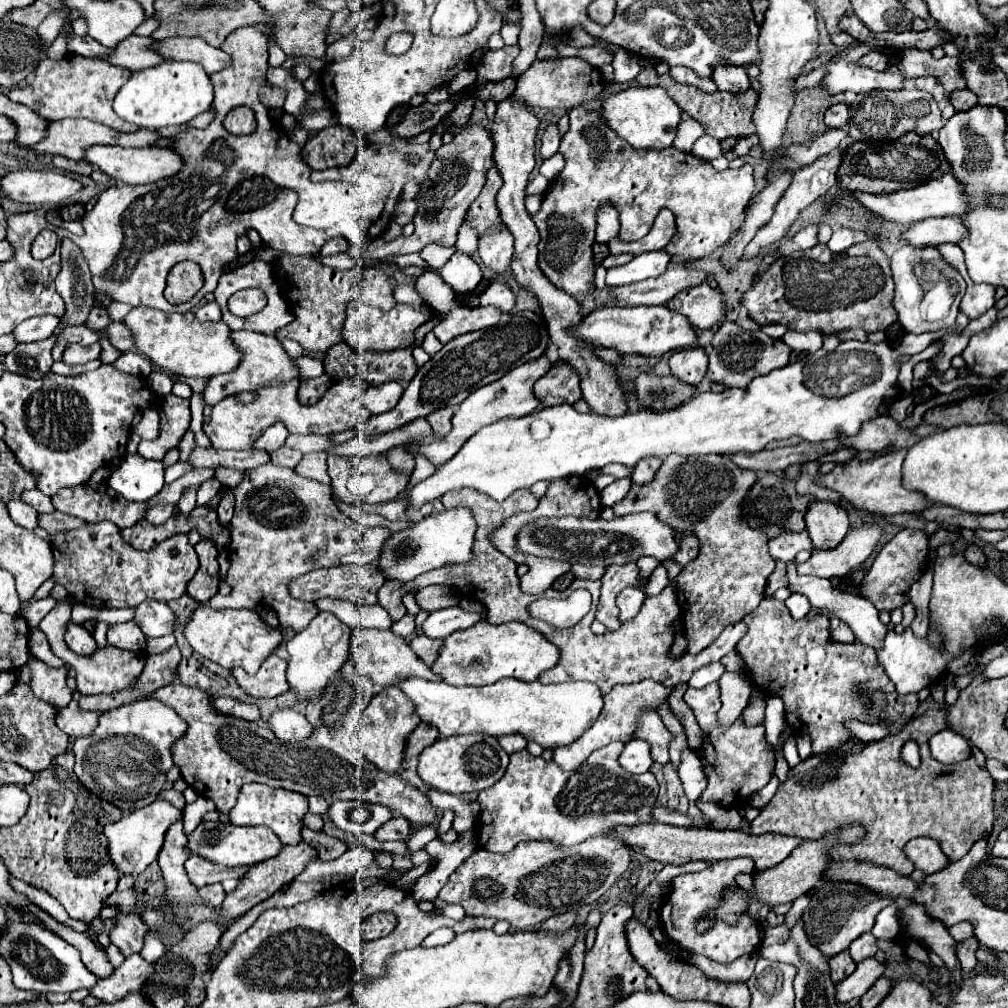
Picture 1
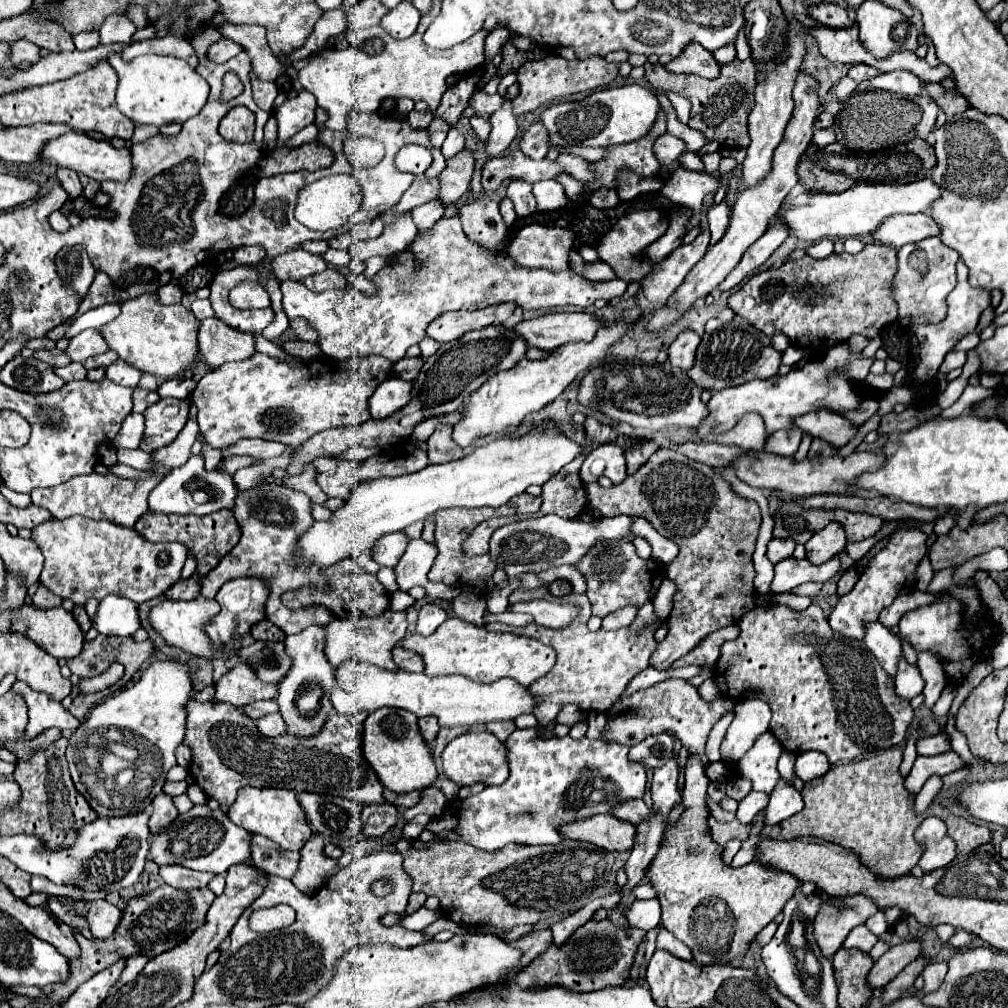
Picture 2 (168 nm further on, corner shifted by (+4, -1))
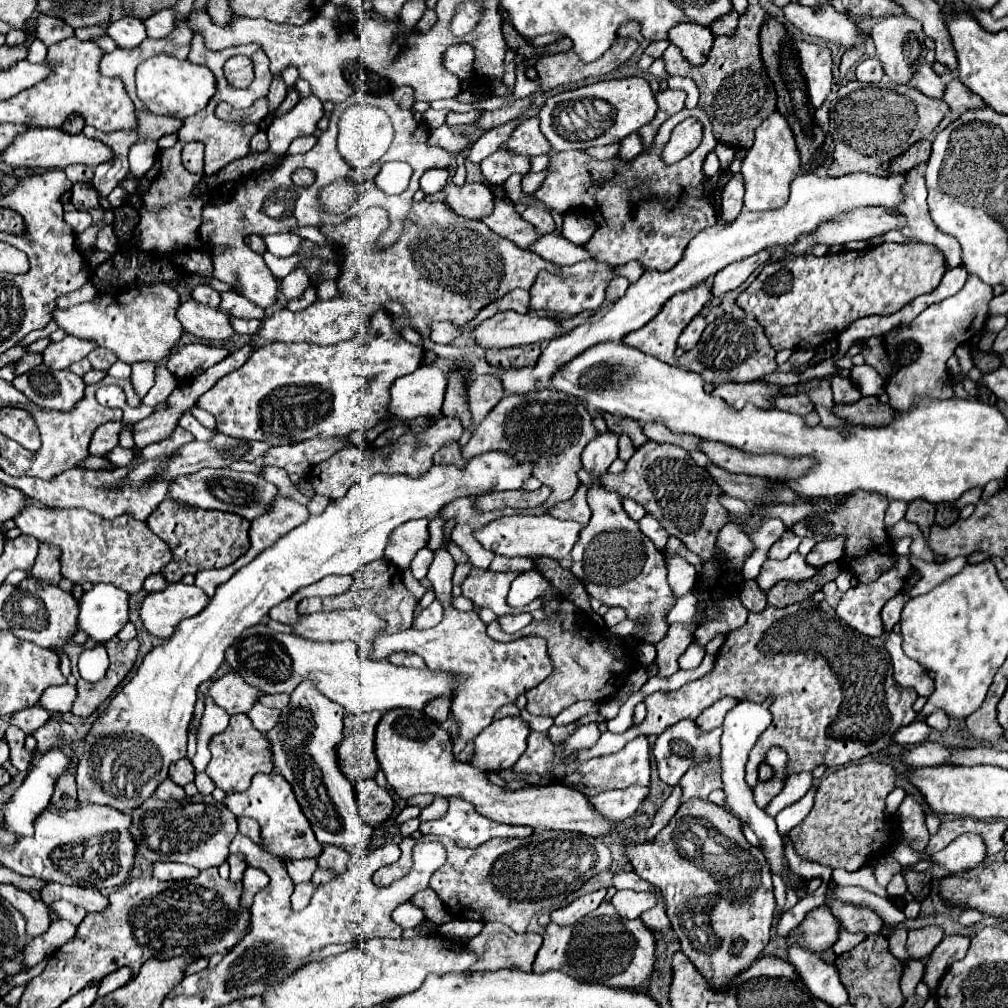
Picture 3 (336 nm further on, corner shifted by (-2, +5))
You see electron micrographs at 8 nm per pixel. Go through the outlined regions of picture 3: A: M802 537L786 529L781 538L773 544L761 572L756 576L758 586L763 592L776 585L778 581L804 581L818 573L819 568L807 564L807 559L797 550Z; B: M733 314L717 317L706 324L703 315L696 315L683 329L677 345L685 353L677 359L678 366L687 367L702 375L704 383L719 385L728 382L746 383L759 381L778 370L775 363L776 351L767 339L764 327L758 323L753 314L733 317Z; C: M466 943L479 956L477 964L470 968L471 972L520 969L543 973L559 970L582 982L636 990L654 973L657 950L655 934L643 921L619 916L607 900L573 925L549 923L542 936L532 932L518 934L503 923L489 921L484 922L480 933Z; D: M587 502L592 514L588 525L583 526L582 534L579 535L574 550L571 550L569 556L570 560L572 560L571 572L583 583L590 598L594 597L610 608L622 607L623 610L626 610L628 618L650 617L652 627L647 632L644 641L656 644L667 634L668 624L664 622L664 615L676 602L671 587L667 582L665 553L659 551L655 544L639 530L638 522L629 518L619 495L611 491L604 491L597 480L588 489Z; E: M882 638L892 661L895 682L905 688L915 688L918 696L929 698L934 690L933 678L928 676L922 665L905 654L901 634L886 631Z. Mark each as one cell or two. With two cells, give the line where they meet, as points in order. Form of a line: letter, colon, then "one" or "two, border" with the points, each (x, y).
A: two, border (796, 551), (794, 550), (781, 559), (767, 558)
B: two, border (706, 324), (698, 341), (685, 352)
C: two, border (542, 936), (541, 944), (531, 965), (532, 969)
D: one
E: one

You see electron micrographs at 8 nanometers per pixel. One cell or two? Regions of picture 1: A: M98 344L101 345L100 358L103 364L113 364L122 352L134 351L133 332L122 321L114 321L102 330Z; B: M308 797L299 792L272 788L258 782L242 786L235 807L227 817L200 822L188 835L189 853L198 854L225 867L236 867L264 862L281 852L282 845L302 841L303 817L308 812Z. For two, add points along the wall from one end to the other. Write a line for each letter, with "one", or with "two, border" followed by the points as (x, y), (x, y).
A: two, border (101, 334), (106, 334), (109, 341), (121, 352)
B: two, border (226, 817), (230, 822), (239, 826), (264, 825), (272, 831), (282, 844)

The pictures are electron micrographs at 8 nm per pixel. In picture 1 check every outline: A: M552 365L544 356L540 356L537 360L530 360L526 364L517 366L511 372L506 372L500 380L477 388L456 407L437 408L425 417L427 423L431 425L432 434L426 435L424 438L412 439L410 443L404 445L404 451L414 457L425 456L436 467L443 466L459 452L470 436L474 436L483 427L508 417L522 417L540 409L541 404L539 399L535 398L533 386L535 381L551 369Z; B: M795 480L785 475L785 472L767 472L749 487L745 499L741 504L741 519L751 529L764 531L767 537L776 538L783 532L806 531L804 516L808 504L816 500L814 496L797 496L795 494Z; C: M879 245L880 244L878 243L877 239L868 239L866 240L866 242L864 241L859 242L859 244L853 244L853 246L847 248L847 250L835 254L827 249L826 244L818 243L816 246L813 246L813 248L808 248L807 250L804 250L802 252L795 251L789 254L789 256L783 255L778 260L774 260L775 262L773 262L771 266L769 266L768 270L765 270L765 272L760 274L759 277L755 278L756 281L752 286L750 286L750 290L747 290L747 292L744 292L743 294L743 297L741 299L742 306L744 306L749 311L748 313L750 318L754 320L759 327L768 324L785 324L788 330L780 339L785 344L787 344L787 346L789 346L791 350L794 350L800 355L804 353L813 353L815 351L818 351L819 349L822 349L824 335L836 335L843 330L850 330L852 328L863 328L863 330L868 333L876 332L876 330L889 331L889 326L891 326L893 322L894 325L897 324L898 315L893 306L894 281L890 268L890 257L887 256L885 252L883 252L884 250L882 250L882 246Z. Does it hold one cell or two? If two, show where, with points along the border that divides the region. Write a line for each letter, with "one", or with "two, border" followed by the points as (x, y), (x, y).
A: two, border (454, 407), (450, 421), (450, 430), (442, 436), (432, 433)
B: one
C: two, border (788, 329), (798, 331), (819, 329), (824, 334)

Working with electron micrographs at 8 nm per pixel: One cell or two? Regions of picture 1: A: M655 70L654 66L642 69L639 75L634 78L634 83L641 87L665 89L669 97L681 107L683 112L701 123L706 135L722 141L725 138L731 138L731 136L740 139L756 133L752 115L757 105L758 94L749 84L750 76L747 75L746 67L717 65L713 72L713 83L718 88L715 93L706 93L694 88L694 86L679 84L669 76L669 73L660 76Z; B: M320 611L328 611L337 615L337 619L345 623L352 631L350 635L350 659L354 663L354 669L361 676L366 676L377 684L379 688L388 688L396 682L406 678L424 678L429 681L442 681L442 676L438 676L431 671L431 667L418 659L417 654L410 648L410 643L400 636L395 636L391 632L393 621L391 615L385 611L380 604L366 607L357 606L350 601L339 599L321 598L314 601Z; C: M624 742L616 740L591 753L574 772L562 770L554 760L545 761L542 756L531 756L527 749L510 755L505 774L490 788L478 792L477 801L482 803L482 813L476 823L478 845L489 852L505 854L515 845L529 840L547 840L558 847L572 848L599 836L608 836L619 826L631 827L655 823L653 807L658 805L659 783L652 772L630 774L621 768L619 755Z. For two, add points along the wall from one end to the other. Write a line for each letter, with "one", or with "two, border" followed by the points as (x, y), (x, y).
A: two, border (750, 87), (740, 93), (718, 91)
B: two, border (389, 629), (360, 627), (352, 631)
C: one

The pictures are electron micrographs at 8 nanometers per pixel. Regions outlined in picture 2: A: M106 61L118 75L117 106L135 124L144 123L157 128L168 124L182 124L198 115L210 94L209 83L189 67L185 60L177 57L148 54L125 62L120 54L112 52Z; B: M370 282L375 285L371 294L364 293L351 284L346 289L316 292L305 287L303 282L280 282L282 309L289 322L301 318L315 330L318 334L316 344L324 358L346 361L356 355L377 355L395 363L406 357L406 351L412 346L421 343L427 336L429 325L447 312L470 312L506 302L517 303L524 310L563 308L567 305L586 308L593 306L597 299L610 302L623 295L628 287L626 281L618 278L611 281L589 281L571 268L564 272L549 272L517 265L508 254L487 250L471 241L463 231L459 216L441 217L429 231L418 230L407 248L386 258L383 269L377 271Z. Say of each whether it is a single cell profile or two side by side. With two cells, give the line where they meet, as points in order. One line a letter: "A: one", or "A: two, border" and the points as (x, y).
A: one
B: one

